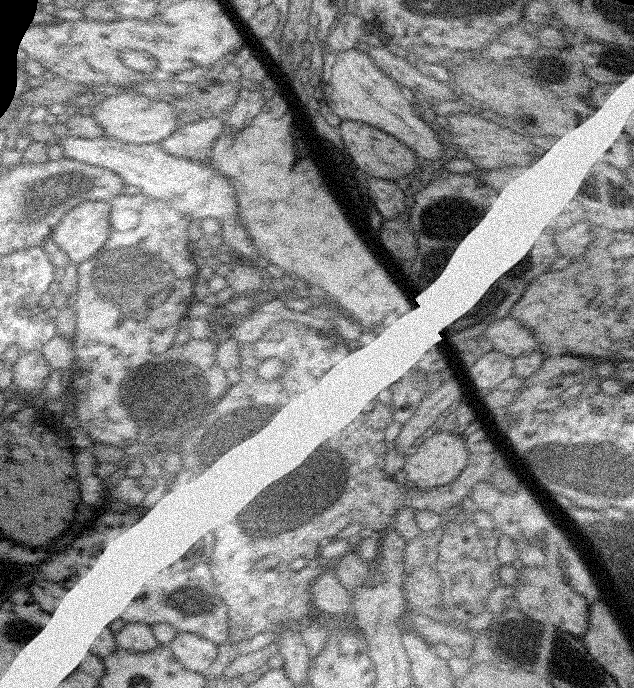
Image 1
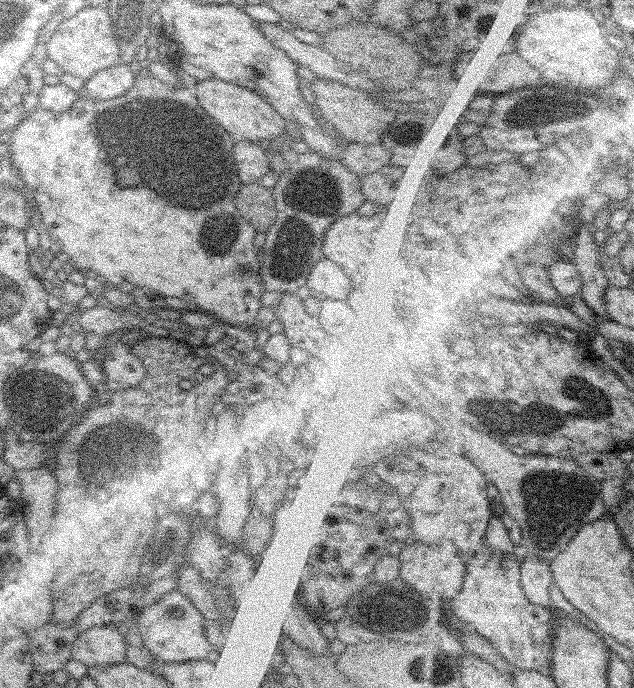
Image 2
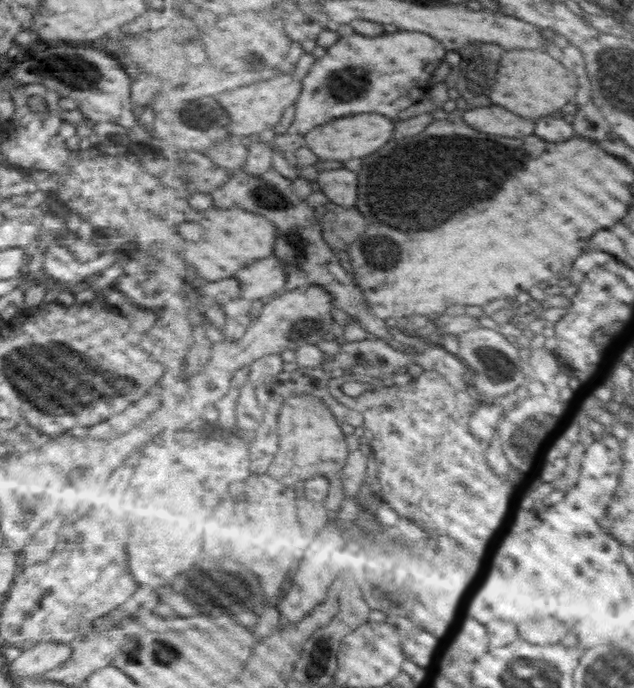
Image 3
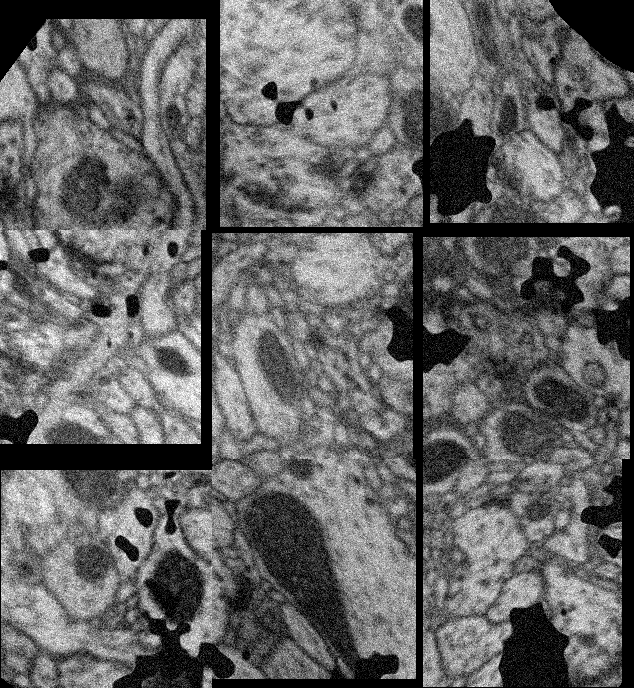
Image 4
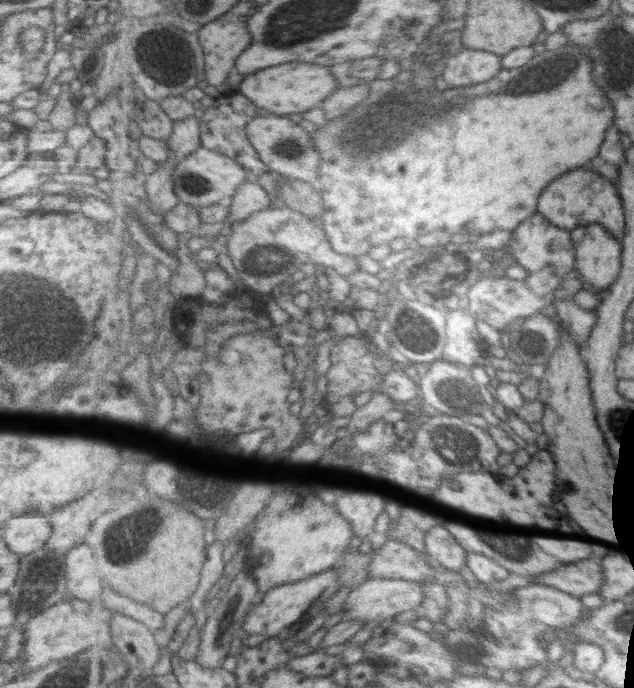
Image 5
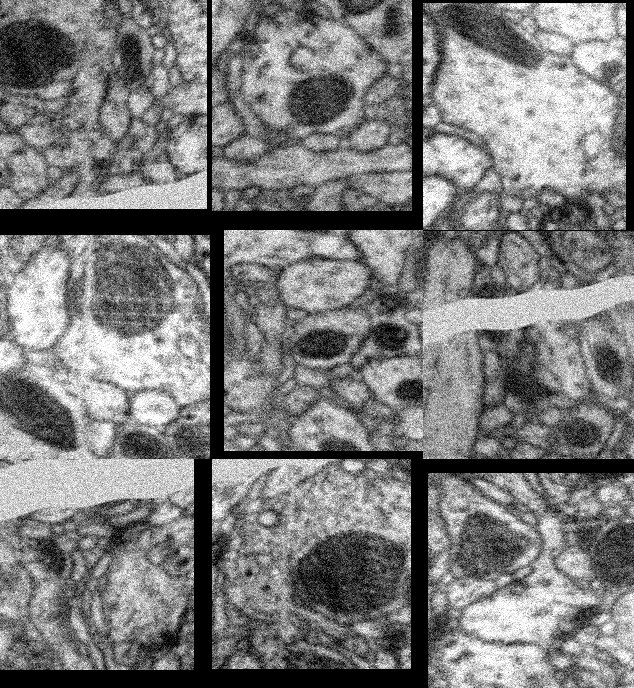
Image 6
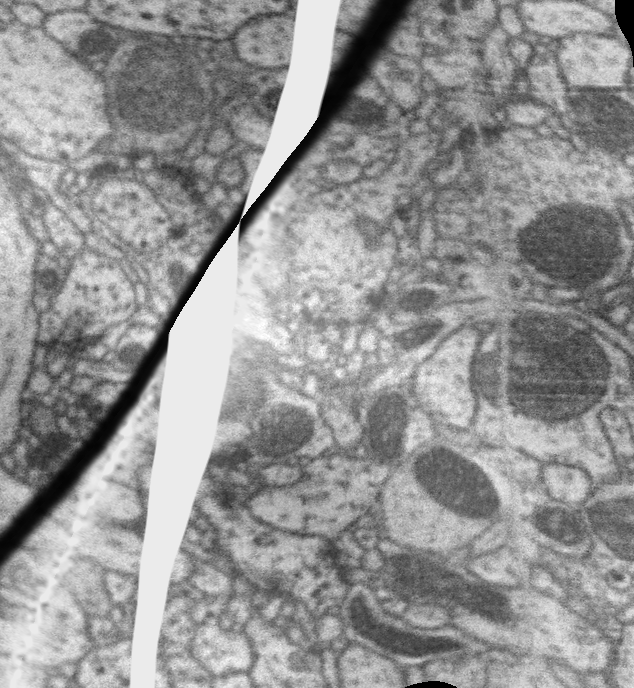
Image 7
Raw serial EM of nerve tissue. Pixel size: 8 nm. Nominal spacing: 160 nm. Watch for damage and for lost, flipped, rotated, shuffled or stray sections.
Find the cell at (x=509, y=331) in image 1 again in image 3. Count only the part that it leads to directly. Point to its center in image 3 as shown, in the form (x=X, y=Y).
(x=258, y=281)

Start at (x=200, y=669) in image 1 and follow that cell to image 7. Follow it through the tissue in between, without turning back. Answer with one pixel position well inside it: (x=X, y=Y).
(x=120, y=504)

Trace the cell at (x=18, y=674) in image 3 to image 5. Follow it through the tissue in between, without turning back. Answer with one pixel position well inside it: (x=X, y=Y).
(x=21, y=533)

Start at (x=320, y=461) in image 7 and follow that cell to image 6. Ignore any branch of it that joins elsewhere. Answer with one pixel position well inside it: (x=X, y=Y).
(x=541, y=609)

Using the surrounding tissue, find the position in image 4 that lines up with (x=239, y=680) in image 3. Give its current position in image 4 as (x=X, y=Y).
(x=467, y=48)

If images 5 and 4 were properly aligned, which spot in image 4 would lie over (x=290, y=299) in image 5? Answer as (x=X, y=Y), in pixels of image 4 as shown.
(x=324, y=376)

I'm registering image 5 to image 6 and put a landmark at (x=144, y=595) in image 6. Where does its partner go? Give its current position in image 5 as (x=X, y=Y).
(x=252, y=376)

